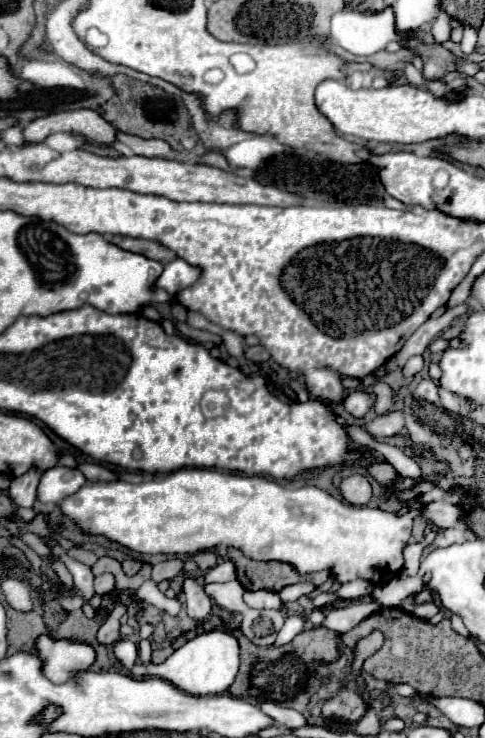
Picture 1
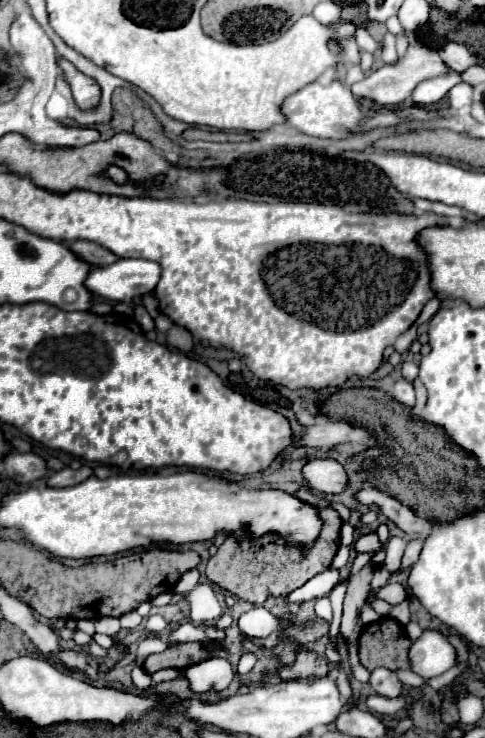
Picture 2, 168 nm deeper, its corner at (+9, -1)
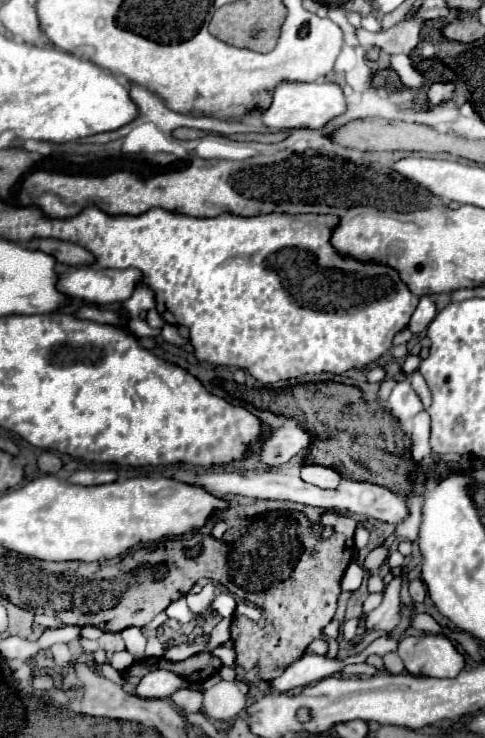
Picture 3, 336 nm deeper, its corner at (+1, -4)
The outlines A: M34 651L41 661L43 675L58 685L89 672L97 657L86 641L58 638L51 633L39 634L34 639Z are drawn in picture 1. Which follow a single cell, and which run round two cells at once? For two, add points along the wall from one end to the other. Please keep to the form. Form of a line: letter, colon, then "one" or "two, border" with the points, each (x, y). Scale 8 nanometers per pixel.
A: one

